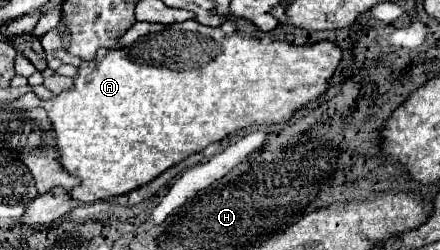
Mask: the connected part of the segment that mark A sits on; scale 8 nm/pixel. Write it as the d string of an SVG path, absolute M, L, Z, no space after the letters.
M185 21L181 25L161 25L161 23L133 23L127 33L123 33L117 41L119 47L113 49L99 49L95 59L85 61L79 69L77 75L73 77L73 87L61 91L59 95L47 99L41 103L41 107L47 111L47 117L53 125L55 131L55 145L57 145L57 153L59 153L59 165L63 167L63 171L75 175L81 179L81 183L77 187L73 187L69 191L71 199L75 201L83 201L83 203L91 203L103 197L115 197L121 193L129 193L145 183L149 183L151 179L155 179L157 175L161 175L165 169L173 167L175 163L187 159L189 155L203 151L209 143L215 143L231 133L235 133L237 129L249 127L249 125L269 125L269 123L281 123L287 121L295 109L301 109L305 103L317 99L321 93L325 93L327 89L327 81L331 79L337 63L341 61L341 49L331 43L331 41L321 41L309 47L295 47L287 41L273 41L273 43L261 43L257 39L245 39L239 37L237 33L233 35L225 35L219 27L205 27L197 21Z

